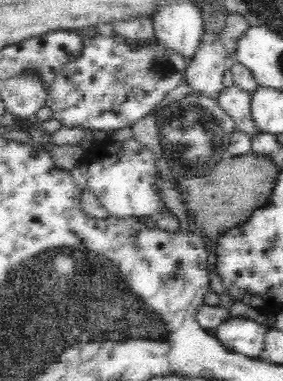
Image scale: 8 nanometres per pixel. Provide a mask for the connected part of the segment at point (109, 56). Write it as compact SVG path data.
M97 34L84 38L82 56L72 60L58 76L47 94L47 107L62 126L80 126L88 132L98 130L112 133L132 127L151 114L156 104L183 84L183 74L188 65L188 61L177 52L160 46L154 40L150 44L133 48L117 34Z

